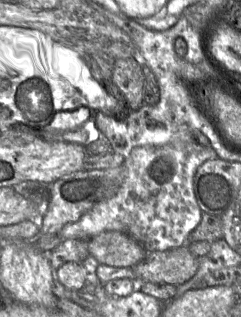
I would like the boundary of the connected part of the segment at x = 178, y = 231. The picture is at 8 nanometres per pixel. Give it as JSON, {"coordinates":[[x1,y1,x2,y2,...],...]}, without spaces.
{"coordinates":[[165,144,160,146,139,146,131,150,128,157,125,158,122,167,122,181,118,186,117,190,110,196,97,202,88,212,86,212,82,217,80,217,75,222,70,222,65,224,61,230,57,233,53,233,50,236,60,236,62,240,72,239,72,240,84,240,87,241,90,238,106,231,120,231,128,234,133,239,138,241,147,253,155,251,165,251,173,248,177,248,188,243,189,234,197,227,200,222,202,211,200,210,193,189,193,179,198,167,203,164,208,159,217,158,217,154,212,147,204,148,194,148,194,149,181,149,171,144]]}

